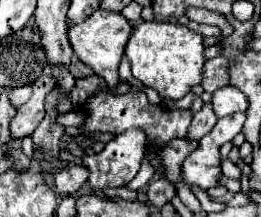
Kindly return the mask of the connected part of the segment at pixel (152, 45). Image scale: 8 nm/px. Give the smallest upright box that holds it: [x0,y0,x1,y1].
[126,21,204,99]

